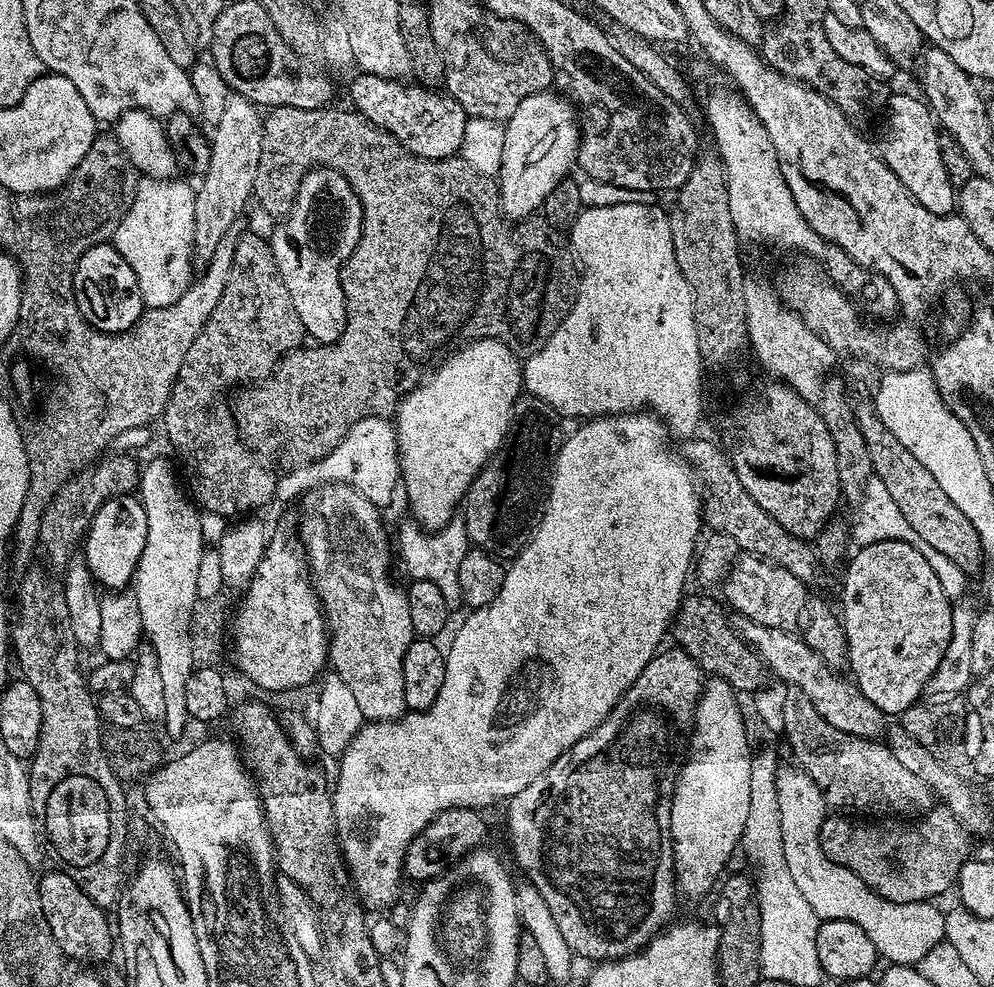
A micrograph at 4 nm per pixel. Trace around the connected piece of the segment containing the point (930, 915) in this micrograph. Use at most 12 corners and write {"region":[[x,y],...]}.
{"region":[[776,773],[786,866],[821,921],[860,926],[889,965],[945,941],[932,902],[890,902],[826,858],[830,809],[808,773]]}

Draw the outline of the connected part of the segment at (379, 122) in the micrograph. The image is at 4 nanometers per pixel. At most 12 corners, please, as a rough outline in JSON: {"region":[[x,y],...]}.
{"region":[[353,78],[351,107],[422,158],[457,155],[468,113],[419,82]]}

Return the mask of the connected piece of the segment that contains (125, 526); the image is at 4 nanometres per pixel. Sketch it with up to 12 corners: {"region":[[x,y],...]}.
{"region":[[135,495],[98,510],[82,540],[97,585],[133,583],[147,542]]}

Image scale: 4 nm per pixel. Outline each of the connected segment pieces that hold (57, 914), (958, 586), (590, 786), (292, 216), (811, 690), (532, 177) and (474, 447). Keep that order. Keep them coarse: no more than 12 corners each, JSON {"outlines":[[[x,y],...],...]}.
{"outlines":[[[63,870],[39,877],[42,914],[69,961],[114,952],[109,913]],[[870,479],[850,530],[864,547],[915,544],[948,599],[965,595],[967,573],[921,542],[885,483]],[[657,651],[511,797],[508,844],[577,957],[678,900],[670,806],[702,669]],[[311,170],[272,254],[305,333],[333,344],[348,317],[340,269],[360,199]],[[736,614],[777,681],[846,734],[879,741],[885,713],[803,635]],[[535,92],[503,127],[500,211],[524,216],[574,168],[578,112]],[[473,340],[394,413],[402,492],[453,523],[500,451],[521,361]]]}

